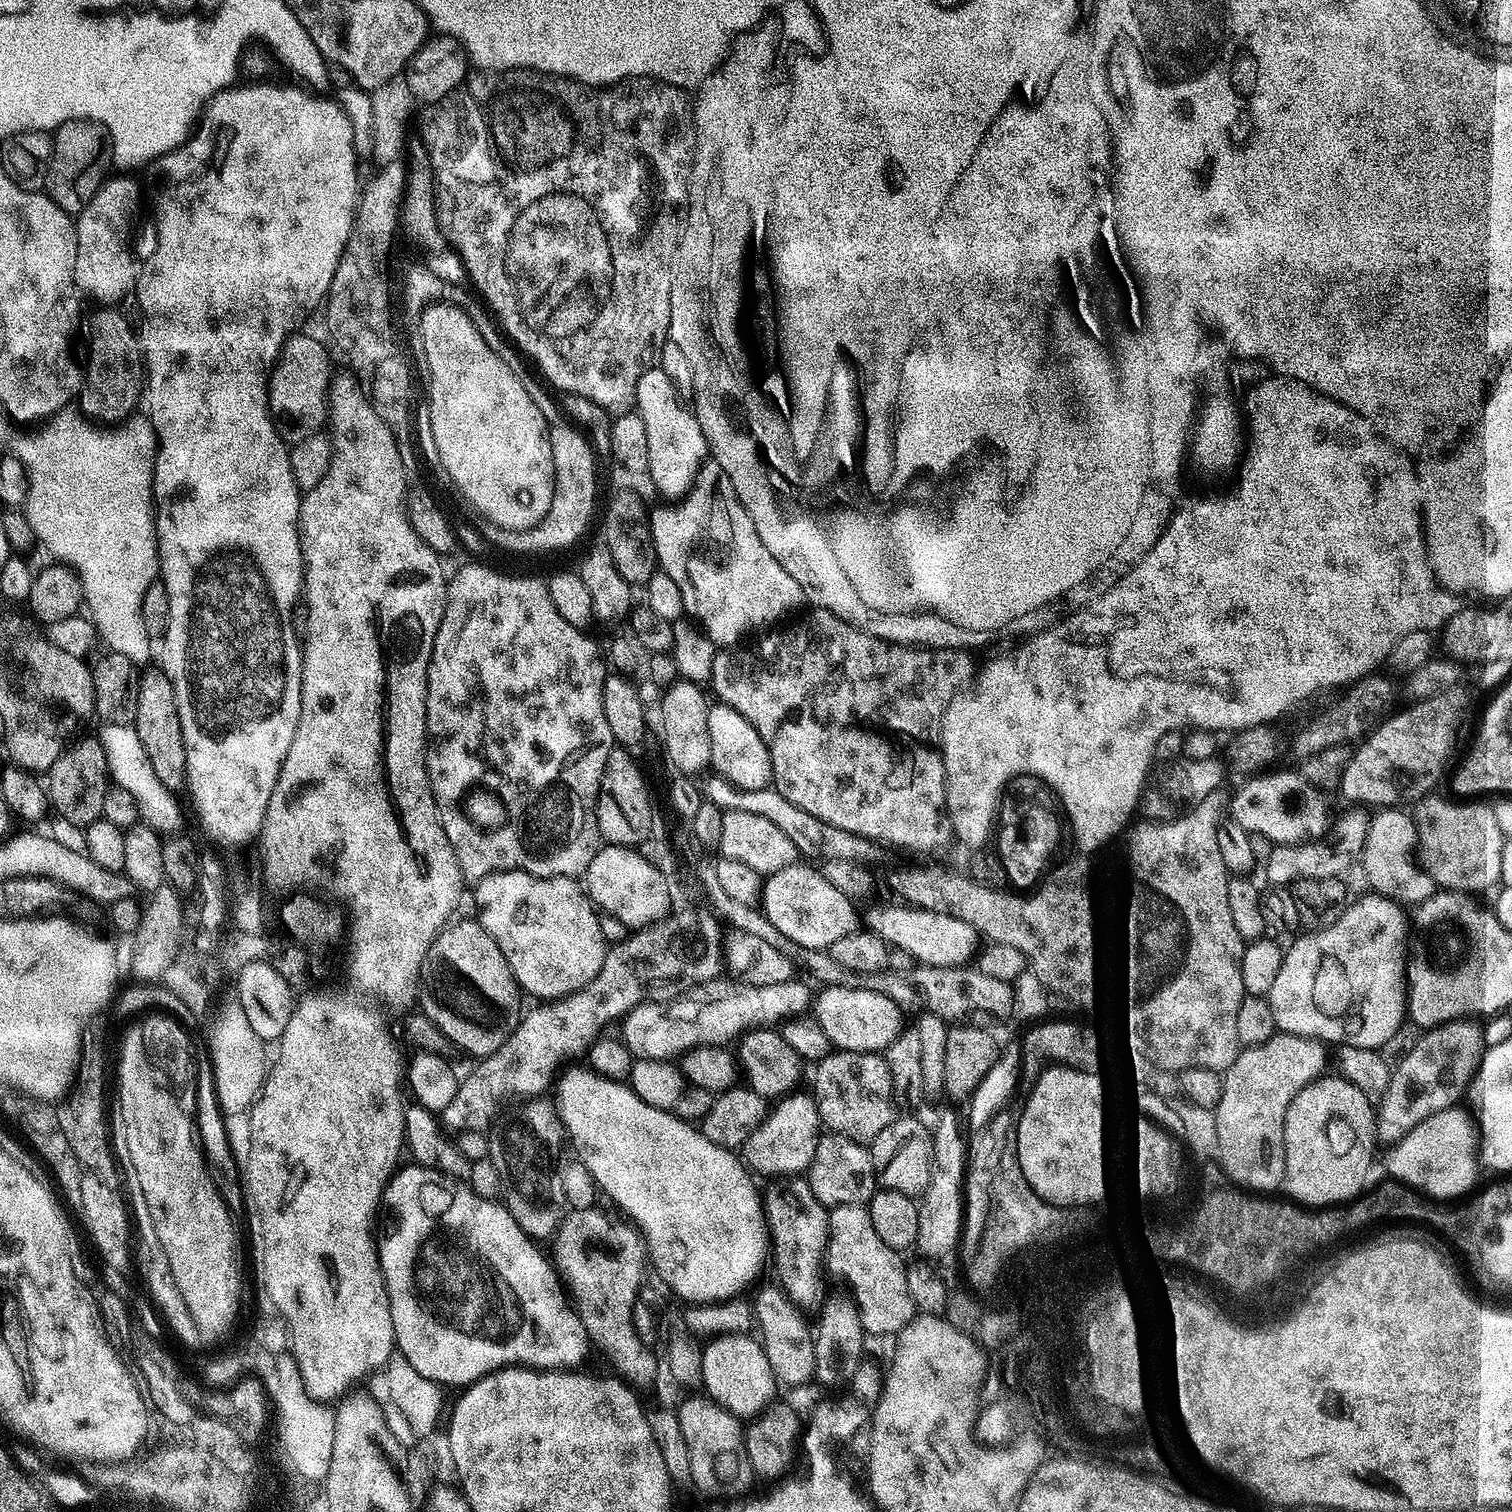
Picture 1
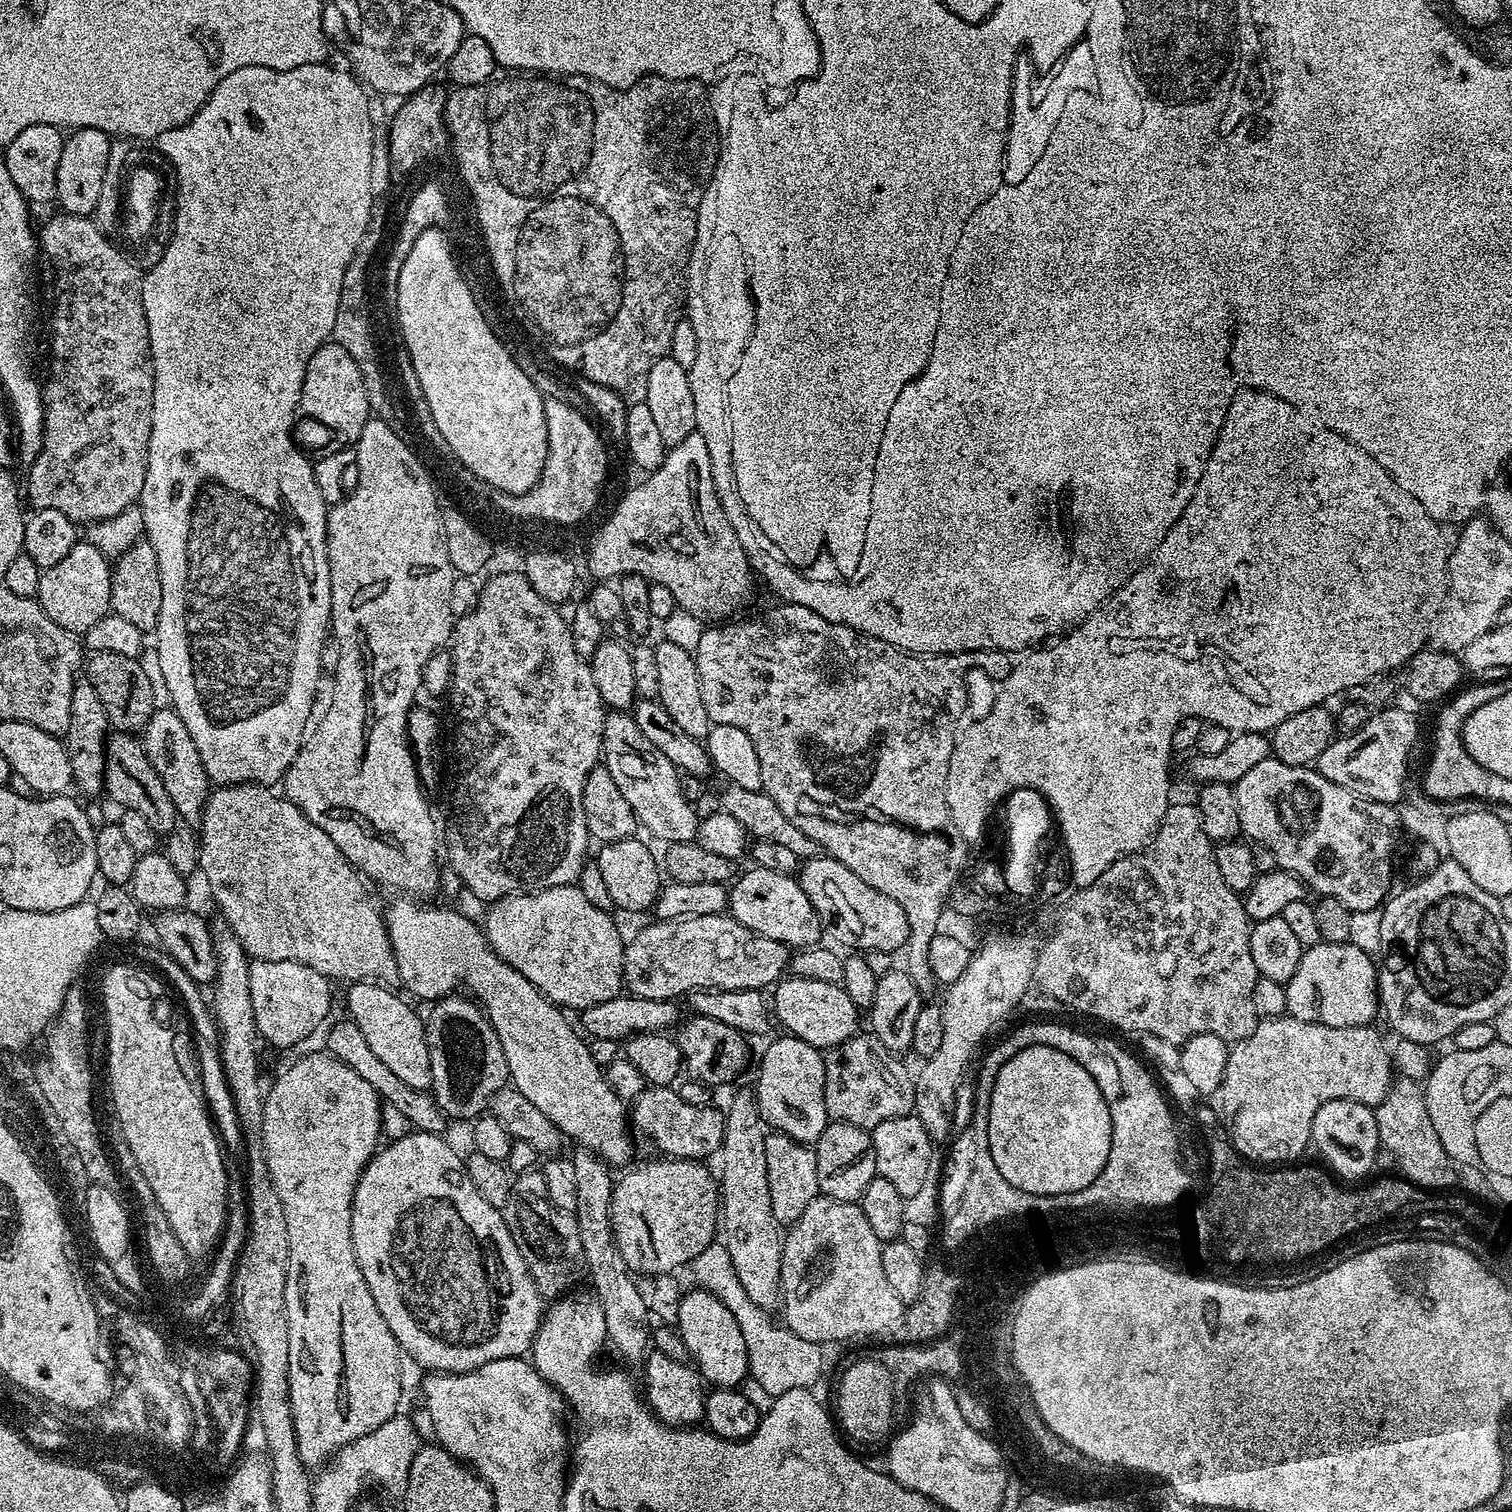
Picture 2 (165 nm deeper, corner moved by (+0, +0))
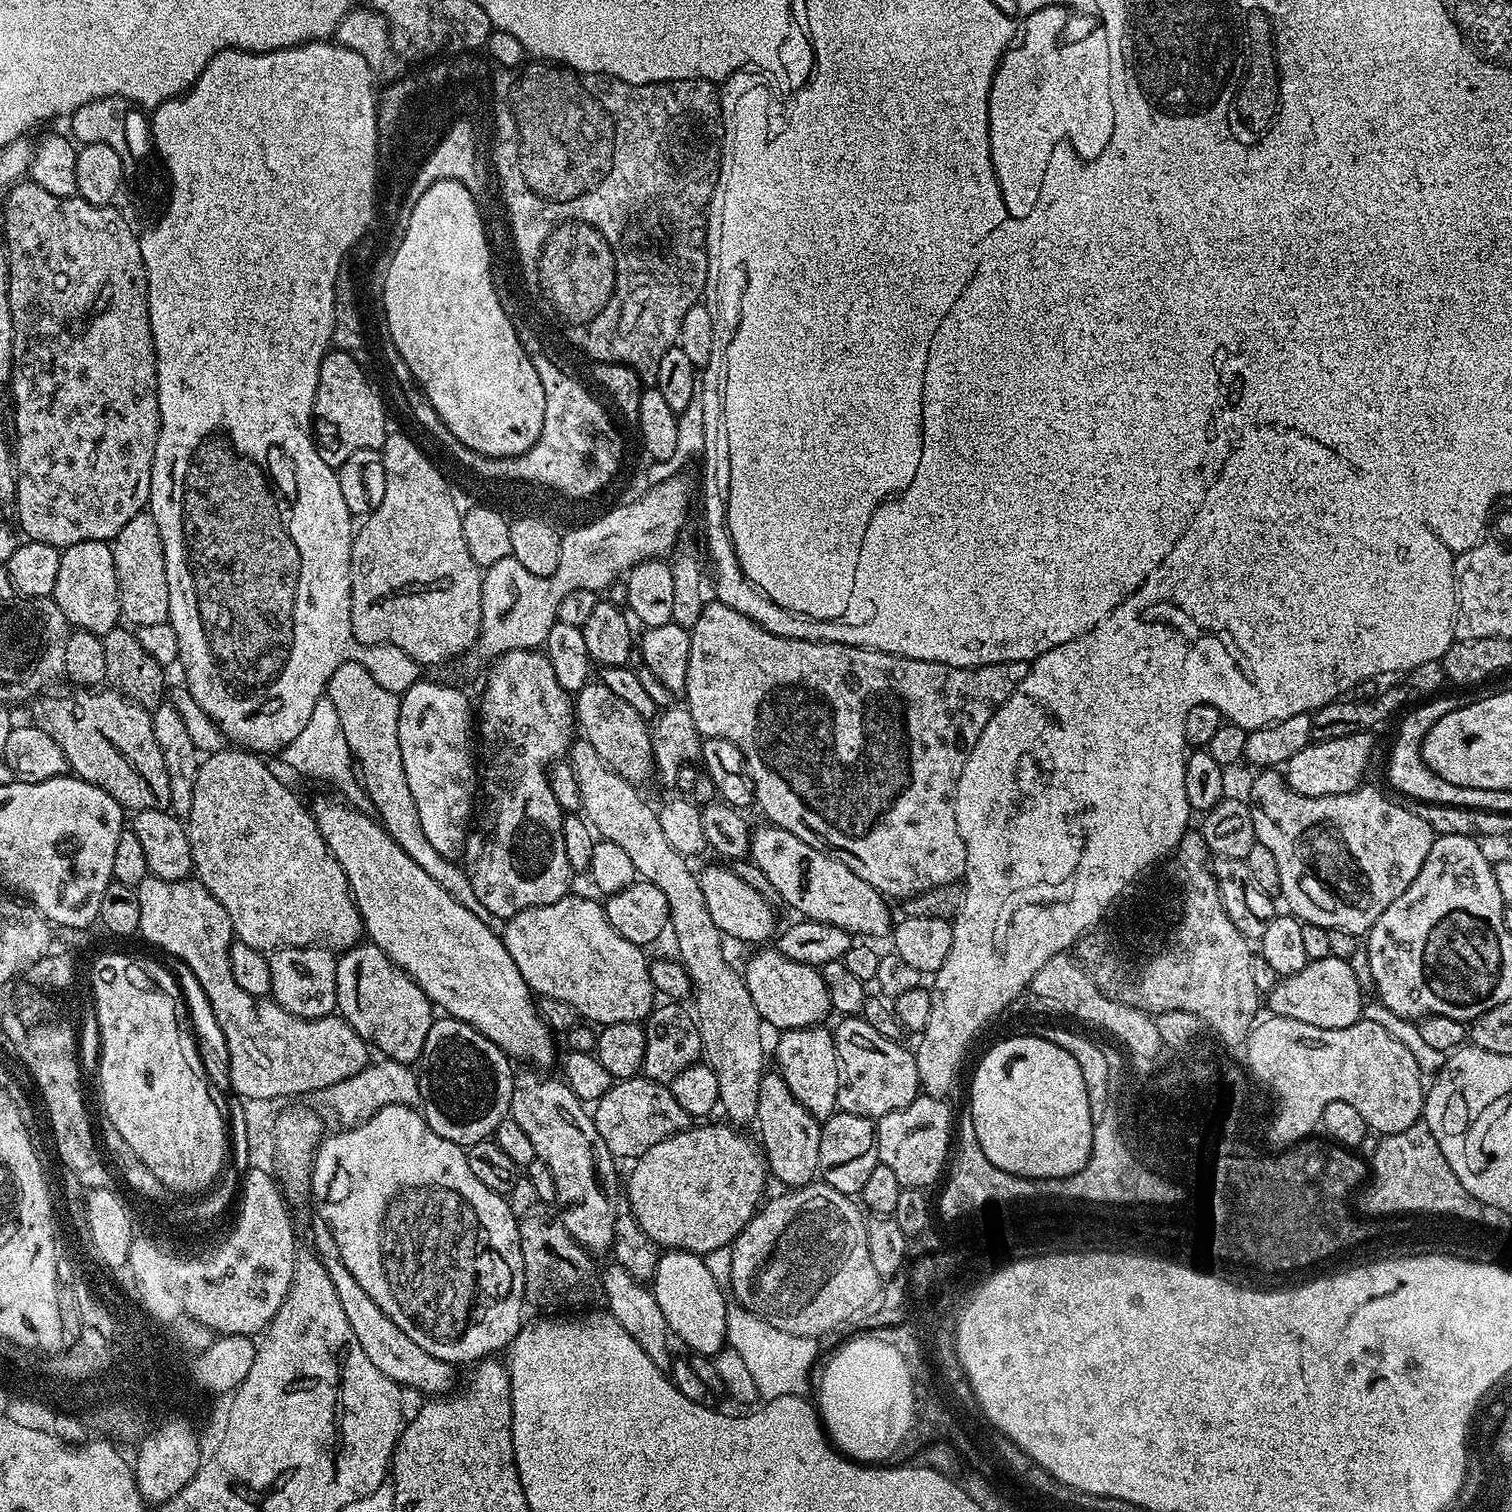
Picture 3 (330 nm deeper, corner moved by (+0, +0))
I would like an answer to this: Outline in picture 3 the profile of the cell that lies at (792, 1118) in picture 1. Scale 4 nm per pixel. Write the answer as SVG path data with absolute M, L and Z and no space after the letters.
M813 1026L811 1028L789 1028L779 1033L780 1041L776 1044L776 1064L780 1076L790 1086L790 1094L810 1110L815 1120L821 1122L828 1119L833 1112L837 1111L836 1099L838 1098L838 1054L834 1046L832 1032L824 1026Z

